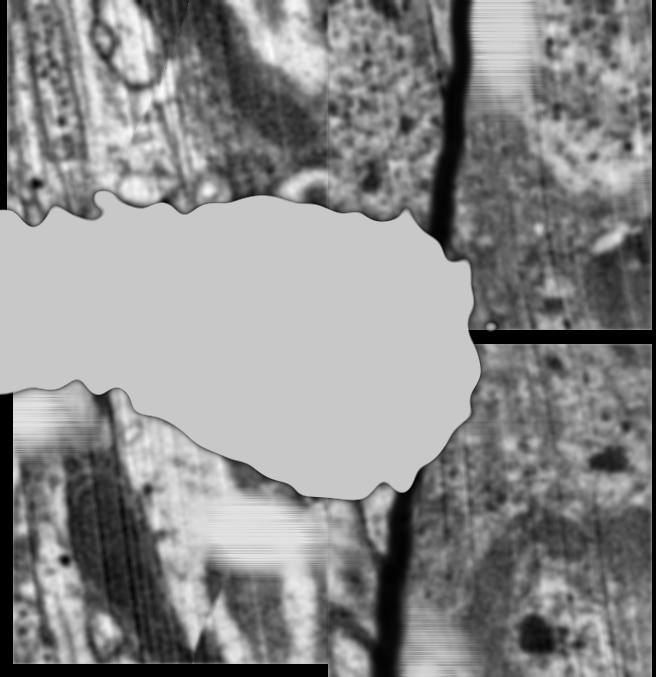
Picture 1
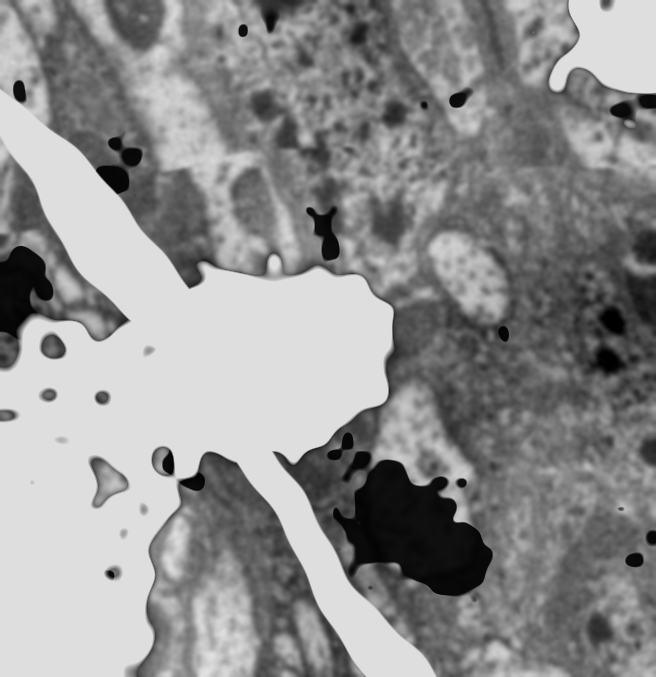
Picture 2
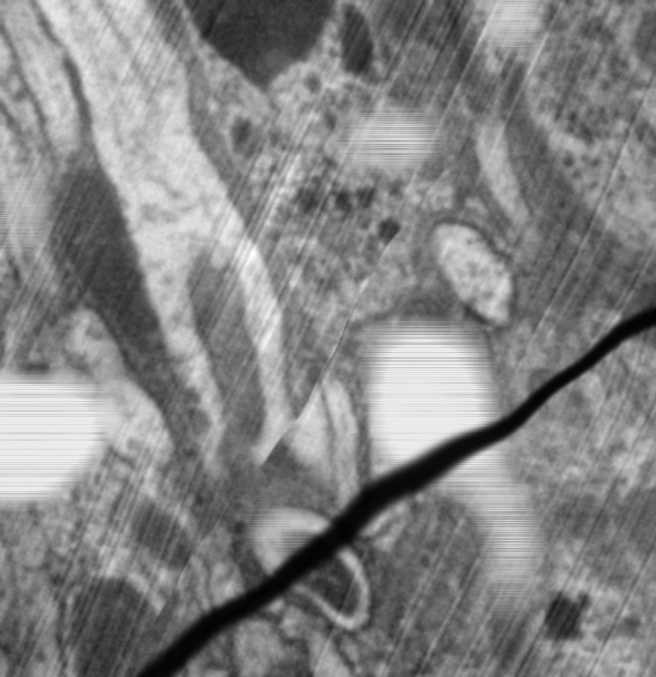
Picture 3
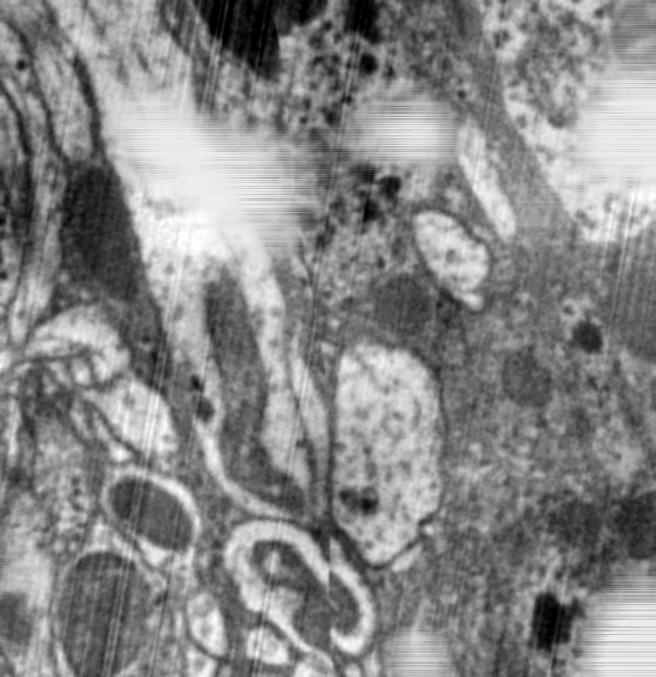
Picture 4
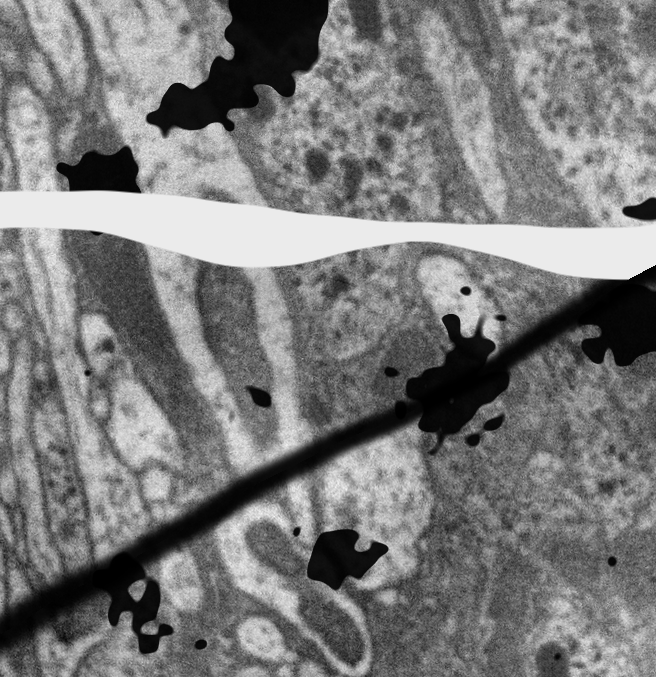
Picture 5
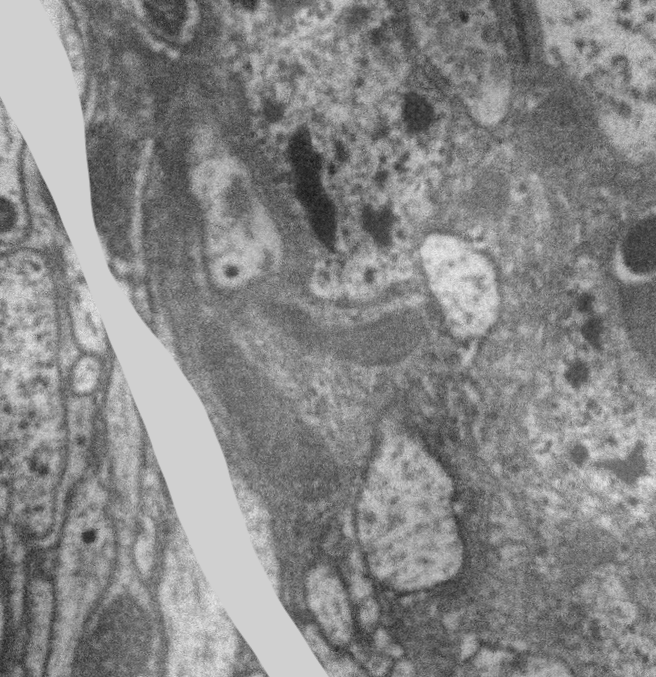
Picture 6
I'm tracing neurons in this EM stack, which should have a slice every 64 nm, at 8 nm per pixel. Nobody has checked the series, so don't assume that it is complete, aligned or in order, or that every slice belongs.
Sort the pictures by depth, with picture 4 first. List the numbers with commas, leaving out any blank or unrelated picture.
4, 3, 5, 1, 2, 6

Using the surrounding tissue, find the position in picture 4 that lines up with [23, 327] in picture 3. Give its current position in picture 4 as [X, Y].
[29, 316]

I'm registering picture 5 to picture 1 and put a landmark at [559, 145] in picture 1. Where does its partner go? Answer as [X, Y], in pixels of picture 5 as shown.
[593, 165]

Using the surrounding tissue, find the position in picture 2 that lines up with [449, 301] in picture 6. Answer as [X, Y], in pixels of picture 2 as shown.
[459, 298]

